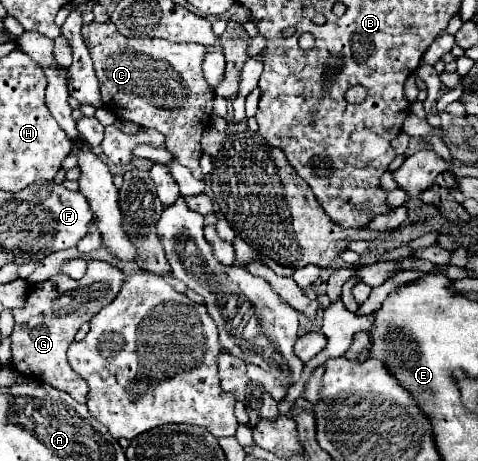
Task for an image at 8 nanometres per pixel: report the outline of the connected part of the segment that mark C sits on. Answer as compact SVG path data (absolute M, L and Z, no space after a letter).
M111 20L105 24L93 22L89 26L83 26L83 40L85 40L85 46L89 48L89 54L99 78L103 106L109 108L117 118L131 120L141 126L163 132L167 150L175 156L175 160L183 164L185 168L189 168L195 178L203 178L203 172L199 168L199 158L203 154L199 146L199 138L205 132L205 128L211 126L213 100L215 100L215 92L205 82L203 70L201 70L207 48L203 44L173 44L159 38L145 38L145 40L125 38L119 34L115 24L111 24Z

